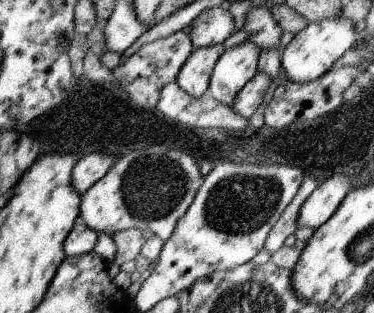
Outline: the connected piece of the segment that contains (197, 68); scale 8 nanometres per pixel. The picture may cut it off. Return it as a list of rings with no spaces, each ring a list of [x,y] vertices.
[[[219,43],[207,48],[194,49],[176,76],[177,86],[192,98],[193,106],[198,98],[207,93],[213,67],[224,52],[221,45],[222,43]]]

